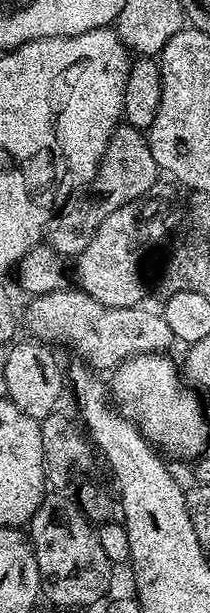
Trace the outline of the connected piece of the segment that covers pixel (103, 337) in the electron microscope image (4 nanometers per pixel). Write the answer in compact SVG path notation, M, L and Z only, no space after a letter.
M67 288L60 292L48 292L44 296L33 296L24 306L24 326L31 330L33 337L43 344L63 342L71 346L79 354L83 363L89 364L95 371L113 371L121 362L134 358L138 354L156 354L169 351L169 346L175 341L172 328L163 320L157 309L142 310L141 305L128 308L110 308L108 304L100 304L100 300L92 300L80 289Z

